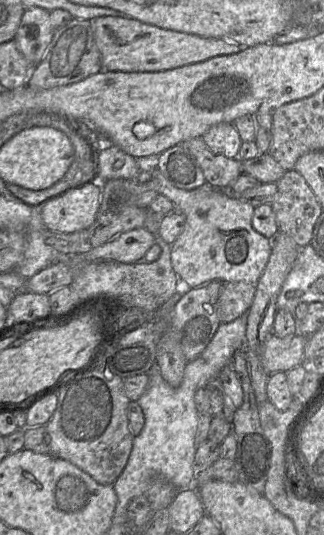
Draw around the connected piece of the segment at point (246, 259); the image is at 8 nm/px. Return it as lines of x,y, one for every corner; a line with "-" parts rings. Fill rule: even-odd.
154,160
147,166
146,179
186,218
183,231
171,244
171,264
180,281
190,288
212,280
257,285
271,255
271,240
252,226
255,207
238,199
229,189
214,188
206,183
192,190
177,188
154,166

